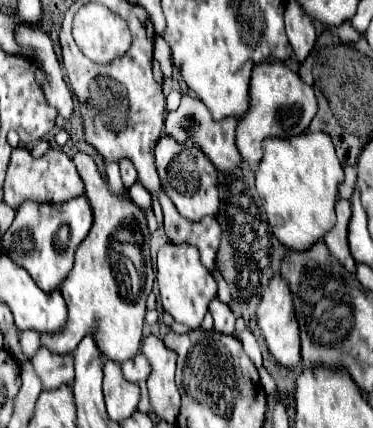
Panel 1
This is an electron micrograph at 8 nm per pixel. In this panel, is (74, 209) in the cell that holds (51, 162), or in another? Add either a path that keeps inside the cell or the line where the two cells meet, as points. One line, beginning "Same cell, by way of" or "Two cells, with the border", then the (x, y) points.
Two cells, with the border (16, 211), (17, 208), (19, 208), (19, 206), (24, 201), (27, 200), (40, 202), (41, 204), (63, 203), (84, 195)

